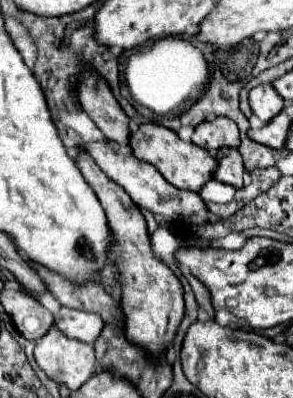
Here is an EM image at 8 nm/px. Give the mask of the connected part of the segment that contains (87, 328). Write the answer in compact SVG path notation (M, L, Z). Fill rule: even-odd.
M62 307L58 313L54 313L54 325L70 339L78 339L84 343L94 343L104 327L102 319L96 313L88 311L76 311Z

